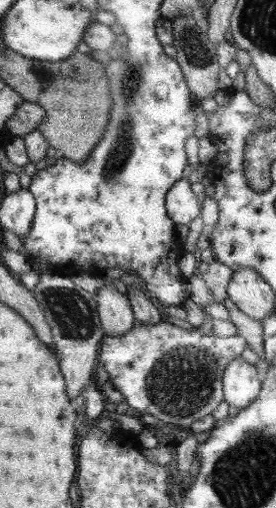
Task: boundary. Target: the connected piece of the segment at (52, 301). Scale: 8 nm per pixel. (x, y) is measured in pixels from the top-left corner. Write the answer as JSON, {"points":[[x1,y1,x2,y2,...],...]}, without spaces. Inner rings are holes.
{"points":[[49,269,38,274,38,281,30,290,33,299,43,312,49,324,53,343,55,343,58,366,64,377,67,398,73,402,80,395,82,387,94,380,100,339,104,336,100,319,95,312,94,295,77,287,67,276]]}

